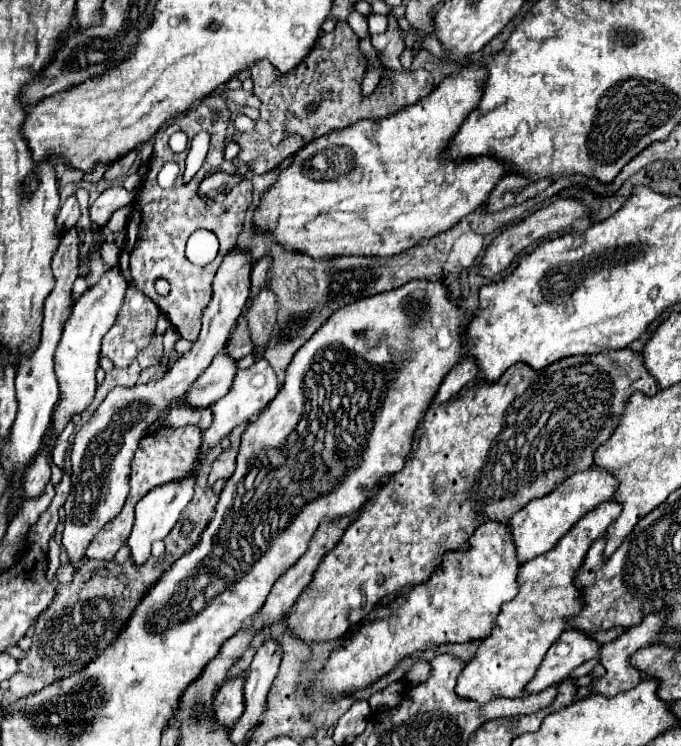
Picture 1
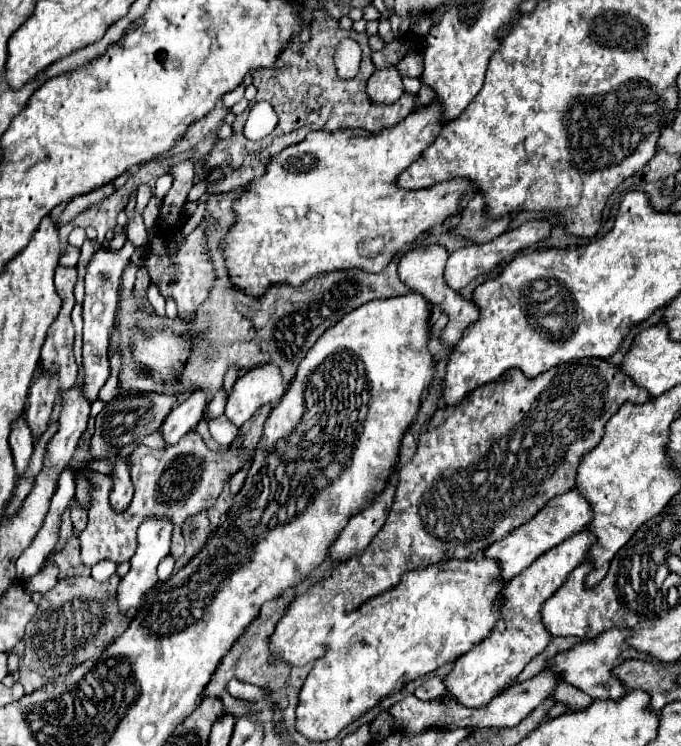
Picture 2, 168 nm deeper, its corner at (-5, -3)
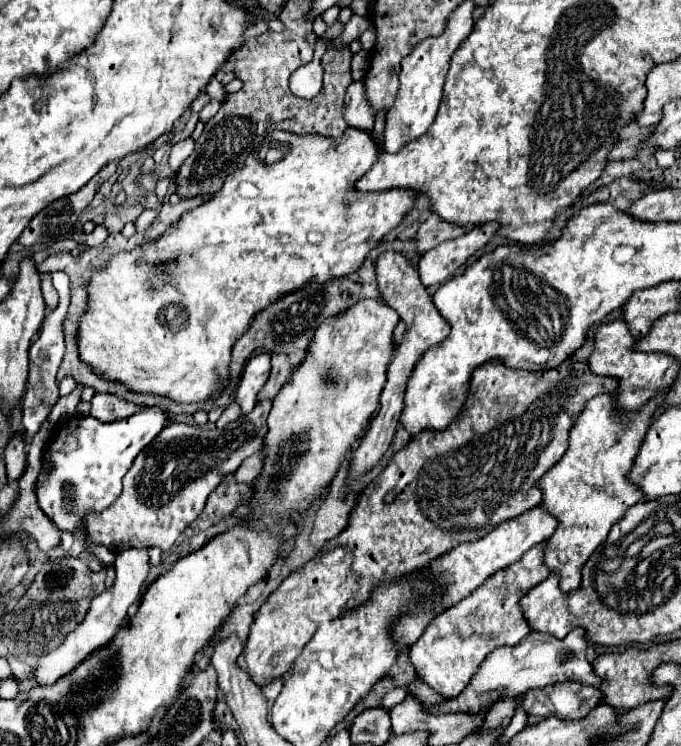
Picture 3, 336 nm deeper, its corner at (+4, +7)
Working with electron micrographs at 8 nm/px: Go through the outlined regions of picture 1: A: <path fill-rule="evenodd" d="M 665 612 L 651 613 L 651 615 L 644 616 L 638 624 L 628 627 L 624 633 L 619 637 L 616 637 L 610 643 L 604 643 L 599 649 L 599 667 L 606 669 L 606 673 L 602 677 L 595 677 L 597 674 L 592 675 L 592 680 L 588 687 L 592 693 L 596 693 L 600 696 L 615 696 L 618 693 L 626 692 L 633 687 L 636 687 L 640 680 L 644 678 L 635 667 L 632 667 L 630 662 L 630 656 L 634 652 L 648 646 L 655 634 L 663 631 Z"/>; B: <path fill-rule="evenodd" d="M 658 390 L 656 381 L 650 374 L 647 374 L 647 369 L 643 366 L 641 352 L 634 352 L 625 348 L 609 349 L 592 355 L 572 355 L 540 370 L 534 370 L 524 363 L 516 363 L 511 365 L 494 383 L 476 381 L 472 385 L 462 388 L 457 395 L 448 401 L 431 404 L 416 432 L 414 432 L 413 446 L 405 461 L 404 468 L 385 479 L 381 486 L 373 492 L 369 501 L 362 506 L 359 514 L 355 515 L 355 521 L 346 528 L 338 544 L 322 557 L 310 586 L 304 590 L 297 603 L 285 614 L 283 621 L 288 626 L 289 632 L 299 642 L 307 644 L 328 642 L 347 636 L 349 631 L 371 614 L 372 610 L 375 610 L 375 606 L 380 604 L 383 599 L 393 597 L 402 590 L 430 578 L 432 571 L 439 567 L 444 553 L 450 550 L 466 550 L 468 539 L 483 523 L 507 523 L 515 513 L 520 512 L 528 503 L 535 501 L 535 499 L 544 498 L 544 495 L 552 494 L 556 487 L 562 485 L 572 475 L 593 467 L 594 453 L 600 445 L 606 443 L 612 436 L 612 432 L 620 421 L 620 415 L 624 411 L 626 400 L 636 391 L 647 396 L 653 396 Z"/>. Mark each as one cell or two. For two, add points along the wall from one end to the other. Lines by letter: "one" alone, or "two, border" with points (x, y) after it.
A: one
B: one

